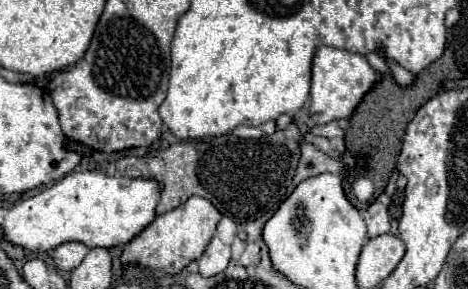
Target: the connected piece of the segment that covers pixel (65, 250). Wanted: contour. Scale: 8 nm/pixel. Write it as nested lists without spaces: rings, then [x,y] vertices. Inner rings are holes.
[[[63,243],[57,249],[53,249],[51,257],[53,257],[55,265],[61,271],[71,271],[71,269],[75,269],[83,261],[83,257],[87,253],[89,253],[89,249],[83,243]]]

